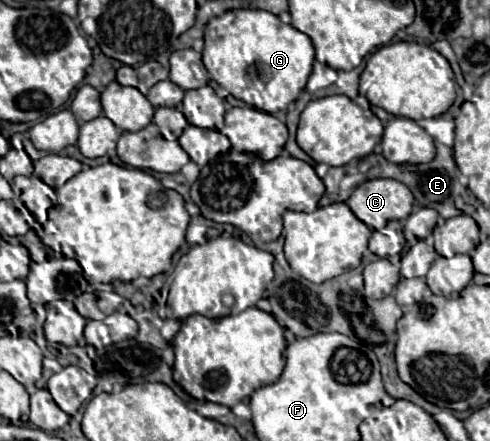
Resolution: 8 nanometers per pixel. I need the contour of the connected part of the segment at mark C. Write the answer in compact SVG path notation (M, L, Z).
M376 178L360 184L346 200L350 210L374 230L384 228L388 220L410 216L414 196L408 186L392 178Z

